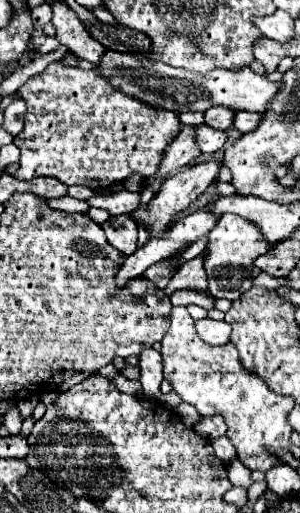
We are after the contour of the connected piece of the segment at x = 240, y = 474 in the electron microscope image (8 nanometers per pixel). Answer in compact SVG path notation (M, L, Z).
M232 459L228 463L228 479L232 481L232 485L242 485L242 487L250 487L252 485L250 473L246 471L246 467L242 467L242 463L238 459Z

